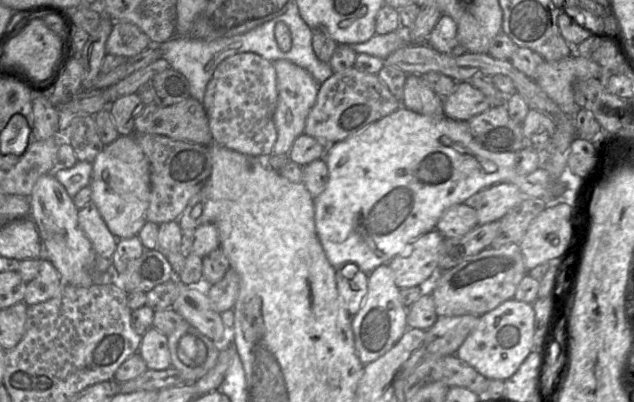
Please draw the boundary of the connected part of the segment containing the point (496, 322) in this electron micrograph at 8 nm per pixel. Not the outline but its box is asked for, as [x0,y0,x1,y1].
[455,300,535,380]

